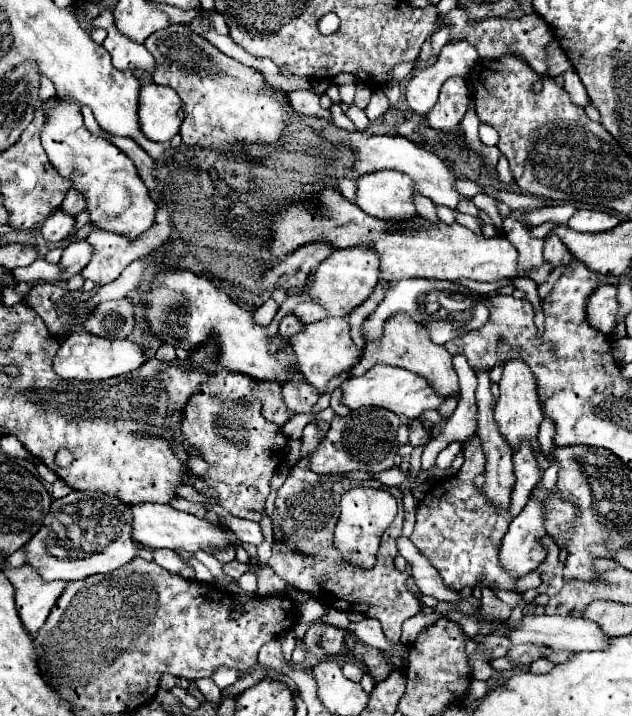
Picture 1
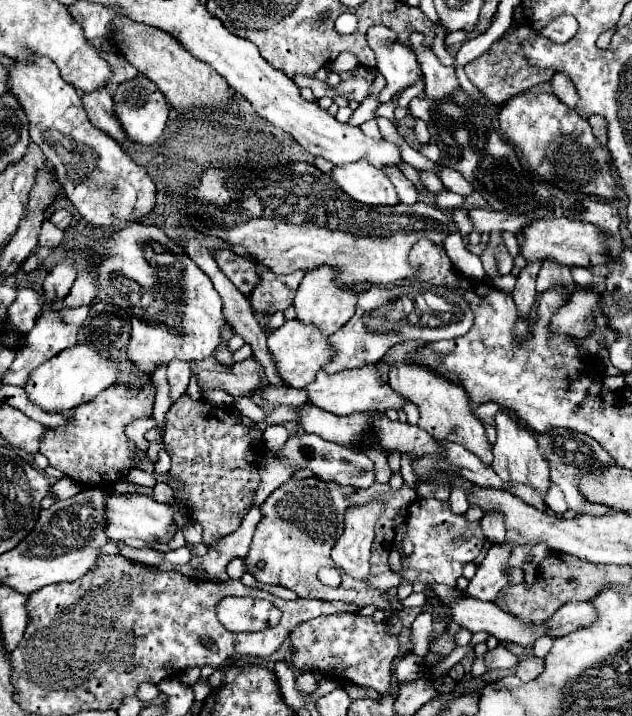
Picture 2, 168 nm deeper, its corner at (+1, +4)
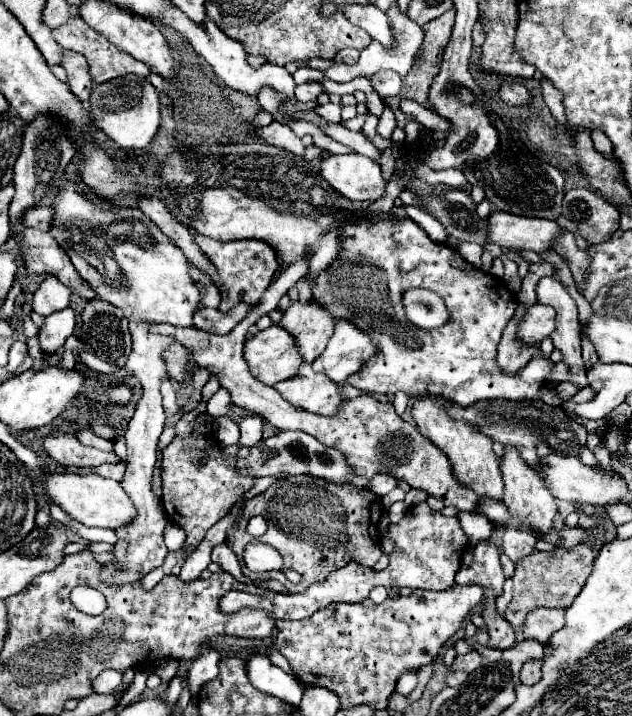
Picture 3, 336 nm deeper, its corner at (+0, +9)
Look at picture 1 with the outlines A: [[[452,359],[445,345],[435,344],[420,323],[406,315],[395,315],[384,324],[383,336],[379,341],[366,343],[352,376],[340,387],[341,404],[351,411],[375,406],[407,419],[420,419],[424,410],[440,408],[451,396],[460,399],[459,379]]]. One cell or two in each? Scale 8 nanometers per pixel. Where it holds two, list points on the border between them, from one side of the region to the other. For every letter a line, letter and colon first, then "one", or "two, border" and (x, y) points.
A: two, border (352, 375), (362, 374), (375, 363), (403, 367), (419, 375), (440, 396), (446, 398)

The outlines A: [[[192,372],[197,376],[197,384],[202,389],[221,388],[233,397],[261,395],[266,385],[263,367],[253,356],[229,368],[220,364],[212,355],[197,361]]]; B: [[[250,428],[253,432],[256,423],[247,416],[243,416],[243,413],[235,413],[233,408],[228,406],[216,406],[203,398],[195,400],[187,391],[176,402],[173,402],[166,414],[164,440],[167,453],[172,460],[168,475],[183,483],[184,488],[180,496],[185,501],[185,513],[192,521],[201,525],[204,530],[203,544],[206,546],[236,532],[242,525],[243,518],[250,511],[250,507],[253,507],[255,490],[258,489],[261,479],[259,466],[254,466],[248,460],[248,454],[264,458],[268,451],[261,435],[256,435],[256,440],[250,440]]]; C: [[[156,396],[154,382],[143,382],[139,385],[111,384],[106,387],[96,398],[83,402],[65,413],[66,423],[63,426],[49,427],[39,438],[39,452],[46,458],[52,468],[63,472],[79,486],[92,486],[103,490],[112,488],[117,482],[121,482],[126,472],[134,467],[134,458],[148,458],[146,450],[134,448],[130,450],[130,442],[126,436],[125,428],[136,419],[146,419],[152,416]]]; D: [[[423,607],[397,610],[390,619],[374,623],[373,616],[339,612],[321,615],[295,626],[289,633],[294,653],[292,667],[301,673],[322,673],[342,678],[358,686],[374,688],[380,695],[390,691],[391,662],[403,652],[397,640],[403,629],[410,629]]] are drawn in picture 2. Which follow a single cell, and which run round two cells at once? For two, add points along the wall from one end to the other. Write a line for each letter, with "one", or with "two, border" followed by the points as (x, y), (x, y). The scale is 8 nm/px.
A: one
B: one
C: one
D: one

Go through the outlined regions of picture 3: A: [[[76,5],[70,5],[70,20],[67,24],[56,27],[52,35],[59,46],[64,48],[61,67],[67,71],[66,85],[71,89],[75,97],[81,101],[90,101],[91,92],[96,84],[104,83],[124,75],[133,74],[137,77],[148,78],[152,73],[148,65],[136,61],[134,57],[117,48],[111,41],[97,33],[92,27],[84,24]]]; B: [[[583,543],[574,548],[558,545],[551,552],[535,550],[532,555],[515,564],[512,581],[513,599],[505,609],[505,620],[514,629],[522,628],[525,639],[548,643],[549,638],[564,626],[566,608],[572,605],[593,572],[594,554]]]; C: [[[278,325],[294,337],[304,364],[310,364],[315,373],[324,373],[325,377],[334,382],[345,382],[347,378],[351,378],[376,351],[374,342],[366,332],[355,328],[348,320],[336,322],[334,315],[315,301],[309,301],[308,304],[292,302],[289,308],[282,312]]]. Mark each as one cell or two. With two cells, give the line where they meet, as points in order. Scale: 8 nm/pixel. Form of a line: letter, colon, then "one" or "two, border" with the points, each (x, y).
A: two, border (64, 50), (75, 50), (85, 59), (88, 73), (95, 84)
B: two, border (565, 608), (534, 608), (524, 618), (522, 627)
C: two, border (336, 322), (328, 343), (311, 365)

